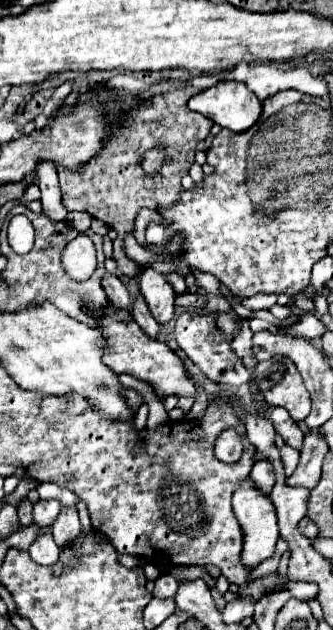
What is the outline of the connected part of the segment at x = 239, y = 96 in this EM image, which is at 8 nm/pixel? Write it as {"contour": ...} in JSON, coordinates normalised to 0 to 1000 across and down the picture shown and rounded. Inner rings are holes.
{"contour":[[[658,129],[652,135],[580,151],[568,173],[634,186],[652,198],[724,211],[748,205],[784,183],[784,160],[736,132]]]}

